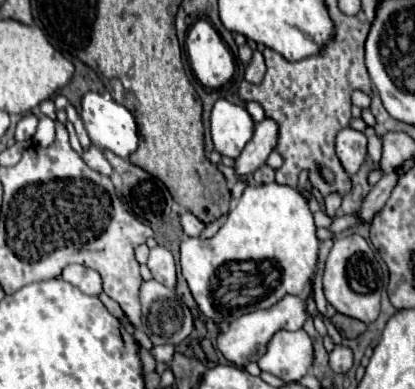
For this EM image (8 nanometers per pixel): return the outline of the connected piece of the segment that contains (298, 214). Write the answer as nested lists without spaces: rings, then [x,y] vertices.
[[[263,184],[243,190],[235,208],[229,210],[227,222],[213,238],[185,238],[181,242],[181,274],[205,318],[211,318],[217,326],[227,326],[235,318],[253,310],[267,310],[281,302],[287,294],[301,296],[311,274],[317,266],[319,240],[315,236],[313,214],[307,200],[289,186]]]

